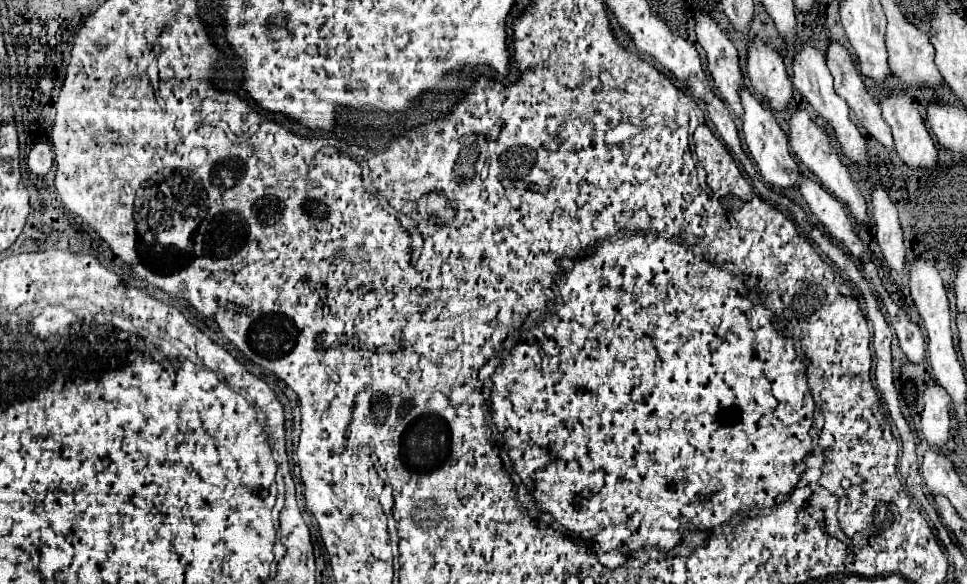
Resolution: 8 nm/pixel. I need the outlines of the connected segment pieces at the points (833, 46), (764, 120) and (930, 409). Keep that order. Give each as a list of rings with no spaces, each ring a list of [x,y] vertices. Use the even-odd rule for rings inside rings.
[[[830,38],[830,40],[828,40],[826,62],[828,62],[830,74],[834,76],[834,90],[838,92],[838,96],[842,96],[842,98],[848,102],[850,110],[856,114],[856,118],[862,122],[862,126],[870,132],[870,136],[874,136],[874,138],[876,138],[880,144],[884,144],[888,150],[894,150],[894,140],[892,140],[892,134],[890,134],[890,126],[884,122],[878,102],[868,94],[868,90],[866,90],[866,86],[864,86],[864,82],[862,82],[862,76],[860,76],[860,72],[856,70],[854,62],[852,62],[850,52],[848,52],[842,44],[838,44],[836,40]]]
[[[746,88],[740,90],[740,102],[742,102],[742,108],[744,108],[744,116],[742,116],[744,140],[746,140],[748,152],[754,158],[760,174],[764,176],[766,182],[770,182],[776,188],[794,188],[798,178],[800,178],[800,172],[798,172],[794,158],[790,156],[788,138],[786,138],[784,130],[778,126],[774,112],[770,108],[764,108]]]
[[[938,384],[926,386],[922,410],[922,434],[926,436],[930,448],[942,448],[946,444],[948,424],[950,424],[948,392]]]

